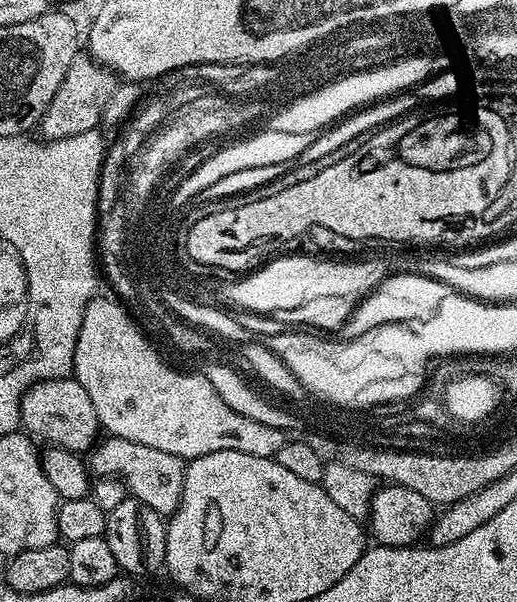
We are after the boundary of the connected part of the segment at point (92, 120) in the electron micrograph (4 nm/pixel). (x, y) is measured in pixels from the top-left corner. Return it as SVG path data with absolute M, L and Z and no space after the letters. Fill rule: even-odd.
M78 52L71 68L67 68L67 76L63 76L63 84L59 84L59 92L55 92L55 100L51 100L47 112L41 117L40 137L45 140L66 138L77 136L79 132L98 129L101 126L103 108L107 108L107 100L111 100L118 85L118 75L108 66L93 61L88 53Z

